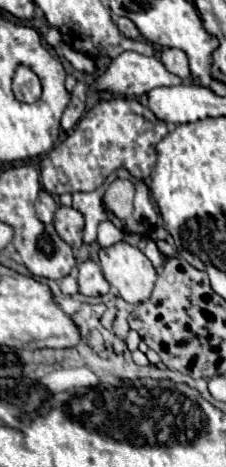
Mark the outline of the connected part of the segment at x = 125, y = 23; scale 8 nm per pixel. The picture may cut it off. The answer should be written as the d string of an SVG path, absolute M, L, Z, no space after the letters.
M118 18L116 26L120 28L120 32L122 32L124 36L128 36L128 38L132 38L132 40L140 38L140 32L138 32L138 28L134 26L134 22L132 22L130 18Z

